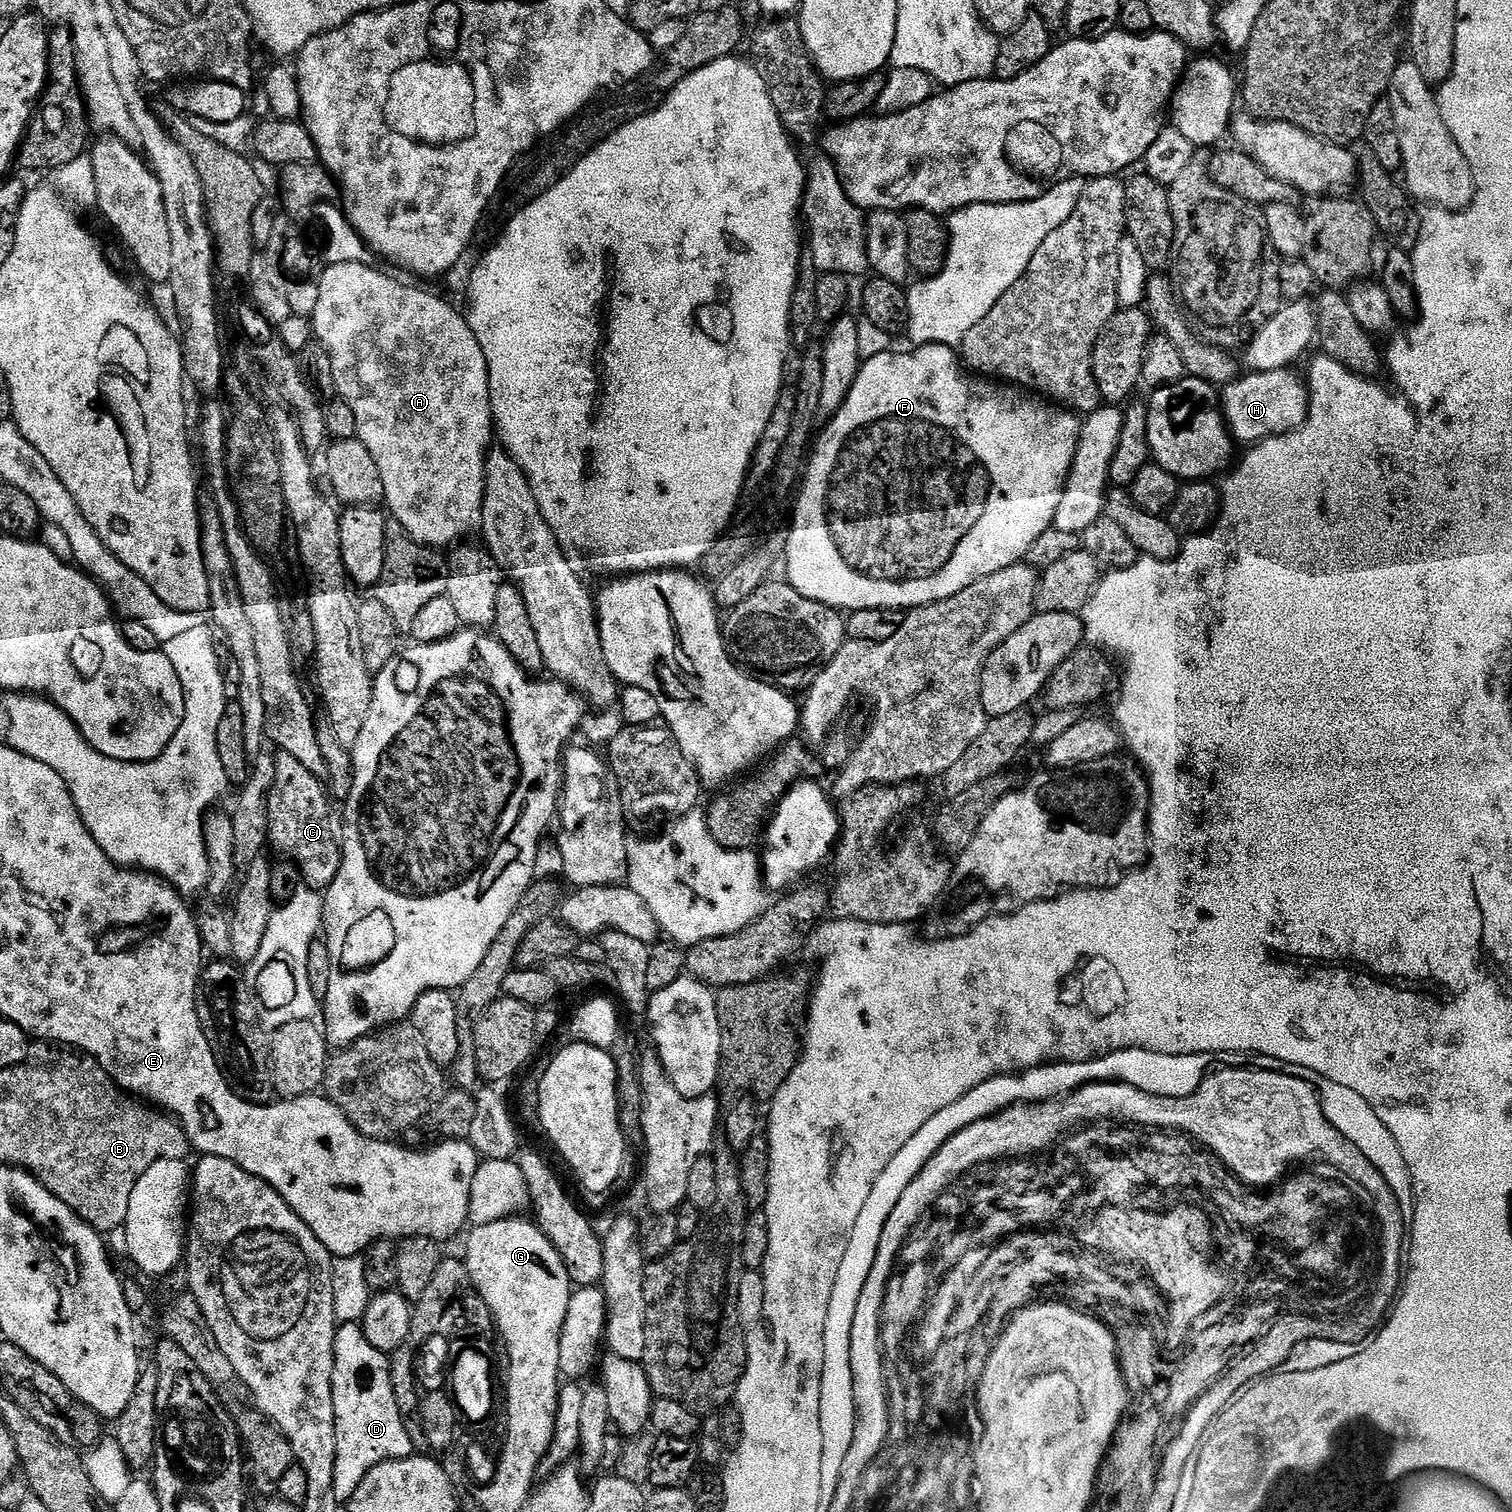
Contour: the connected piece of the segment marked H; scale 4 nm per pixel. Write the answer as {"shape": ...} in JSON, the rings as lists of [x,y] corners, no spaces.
{"shape":[[[1288,368],[1270,370],[1269,372],[1255,370],[1249,376],[1241,375],[1233,380],[1232,383],[1223,385],[1222,405],[1224,419],[1227,420],[1228,428],[1237,445],[1255,446],[1261,440],[1268,439],[1269,436],[1282,436],[1284,433],[1292,431],[1293,428],[1300,427],[1308,419],[1309,389],[1306,387],[1305,381],[1301,377],[1299,380],[1292,372],[1294,371]]]}

